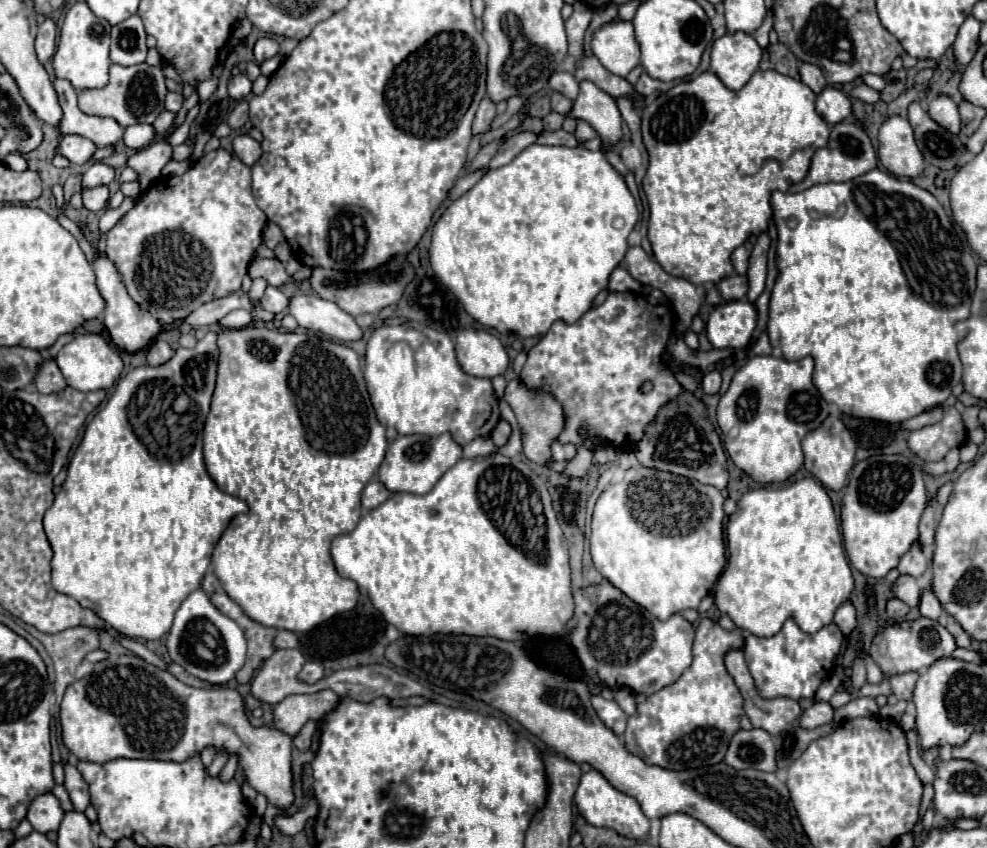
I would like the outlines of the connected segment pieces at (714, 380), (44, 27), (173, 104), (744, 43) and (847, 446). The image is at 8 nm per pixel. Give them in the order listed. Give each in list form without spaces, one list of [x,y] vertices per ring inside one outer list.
[[[712,370],[702,378],[702,390],[706,394],[718,394],[720,390],[720,372],[718,370]]]
[[[46,18],[40,26],[38,26],[38,36],[36,36],[36,54],[38,54],[38,60],[42,64],[46,64],[52,54],[56,50],[56,24]]]
[[[168,92],[168,94],[166,94],[166,102],[164,102],[164,108],[166,108],[166,110],[170,110],[170,112],[178,112],[178,110],[182,108],[182,102],[184,102],[182,94],[176,94],[176,92]]]
[[[724,34],[712,44],[710,70],[730,90],[740,90],[758,70],[762,48],[752,34]]]
[[[830,414],[818,428],[810,430],[802,438],[802,452],[804,452],[804,468],[810,474],[814,474],[828,490],[842,490],[846,486],[848,474],[854,466],[856,442],[852,440],[848,428],[836,414]]]

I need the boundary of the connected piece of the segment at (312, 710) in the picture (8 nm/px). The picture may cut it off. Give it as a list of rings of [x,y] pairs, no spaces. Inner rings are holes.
[[[332,690],[288,696],[274,708],[274,726],[288,736],[296,736],[308,720],[320,720],[336,706],[336,702],[338,694]]]

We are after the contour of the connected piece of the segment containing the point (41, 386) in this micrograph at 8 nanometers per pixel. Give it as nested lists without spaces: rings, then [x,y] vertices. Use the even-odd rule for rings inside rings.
[[[52,358],[44,360],[42,366],[38,366],[40,370],[34,376],[34,386],[38,388],[38,392],[42,394],[54,394],[66,388],[66,380],[60,372],[60,368],[56,366],[56,362]]]

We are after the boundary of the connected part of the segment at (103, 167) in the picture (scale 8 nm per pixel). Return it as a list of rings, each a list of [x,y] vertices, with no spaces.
[[[94,162],[84,172],[84,188],[96,188],[100,184],[110,184],[114,180],[116,170],[104,162]]]

